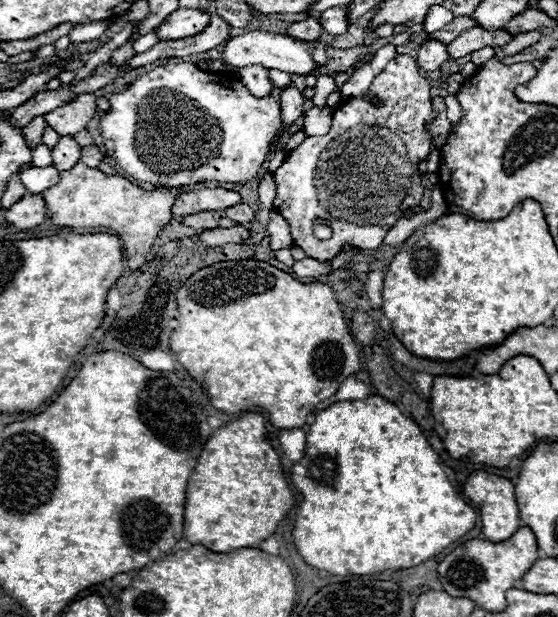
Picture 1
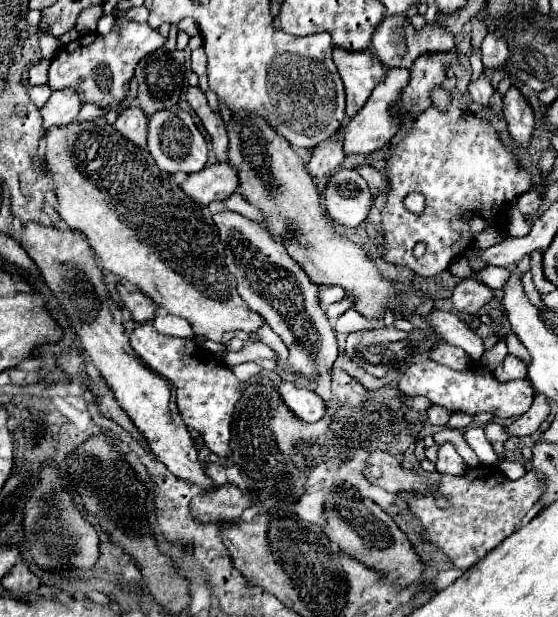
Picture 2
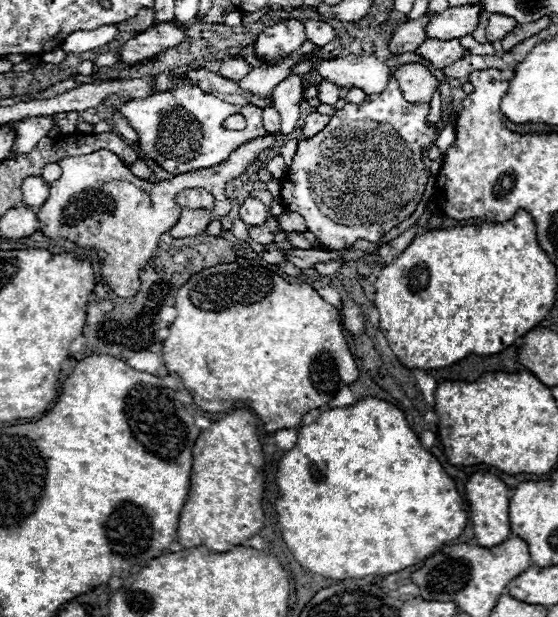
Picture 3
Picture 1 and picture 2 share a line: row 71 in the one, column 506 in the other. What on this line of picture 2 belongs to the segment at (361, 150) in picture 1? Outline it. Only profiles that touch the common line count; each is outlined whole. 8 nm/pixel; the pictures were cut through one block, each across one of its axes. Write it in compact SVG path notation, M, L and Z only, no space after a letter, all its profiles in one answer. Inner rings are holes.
M434 360L412 364L406 370L406 374L400 378L398 388L406 396L426 396L432 404L444 406L448 412L464 412L472 416L488 412L498 420L510 420L510 418L522 416L530 408L534 398L534 390L528 380L510 380L500 384L492 374L484 376L476 372L476 368L470 368L468 372L456 372Z

